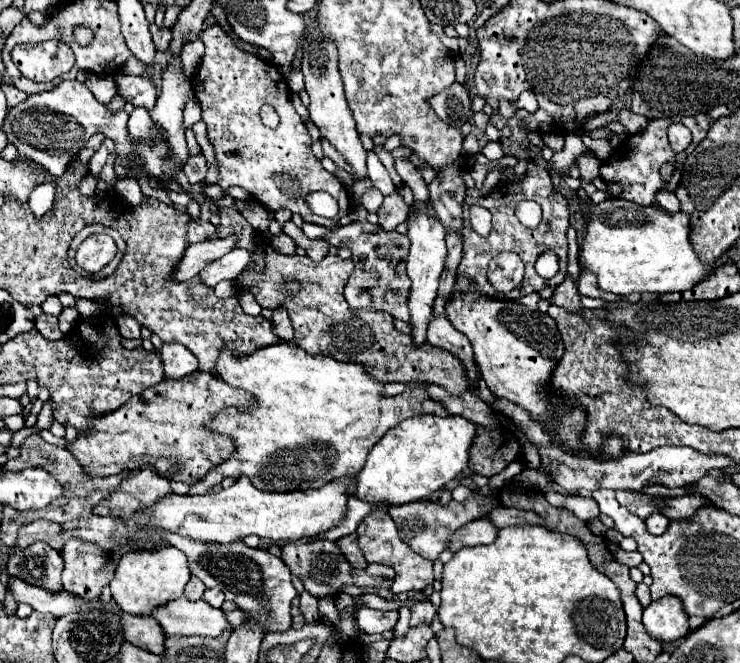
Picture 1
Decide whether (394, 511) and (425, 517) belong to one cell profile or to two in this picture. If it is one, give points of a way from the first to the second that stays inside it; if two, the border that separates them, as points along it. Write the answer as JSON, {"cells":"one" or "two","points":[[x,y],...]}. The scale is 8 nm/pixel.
{"cells":"one","points":[[409,511]]}

